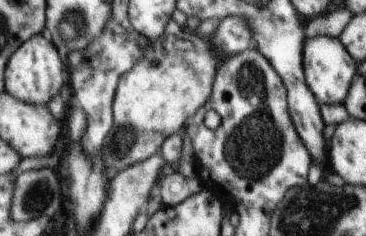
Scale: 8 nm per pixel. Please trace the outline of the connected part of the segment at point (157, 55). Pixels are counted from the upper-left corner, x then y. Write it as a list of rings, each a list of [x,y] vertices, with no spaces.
[[[187,29],[176,35],[165,34],[151,41],[136,65],[128,73],[122,74],[112,102],[114,125],[105,137],[99,152],[99,158],[106,164],[109,178],[135,163],[159,154],[163,141],[171,135],[182,133],[188,119],[209,100],[213,92],[218,62],[221,61],[216,57],[210,40],[211,38],[200,37]]]

